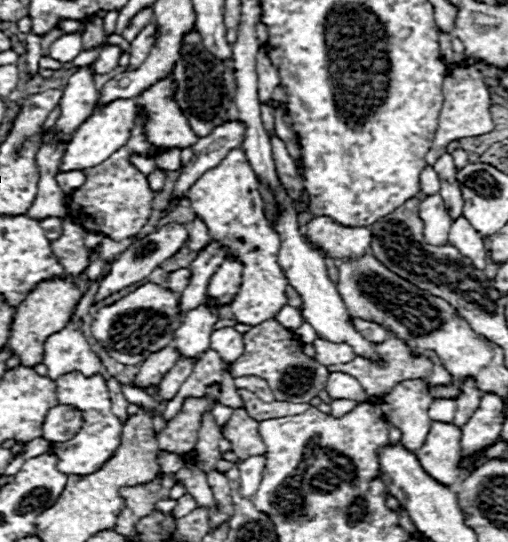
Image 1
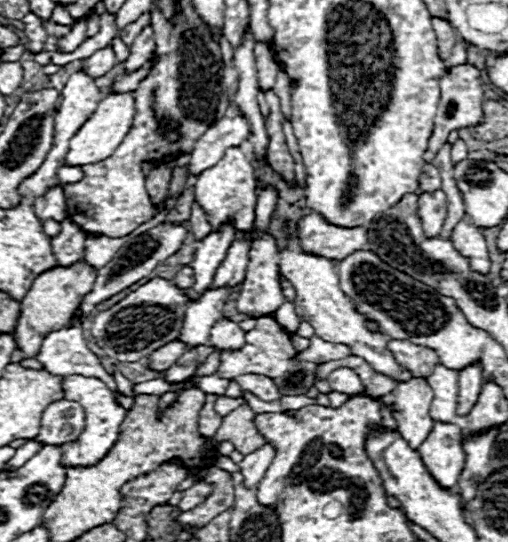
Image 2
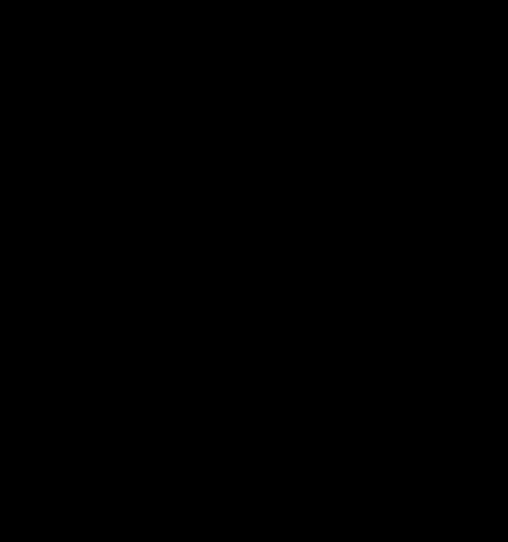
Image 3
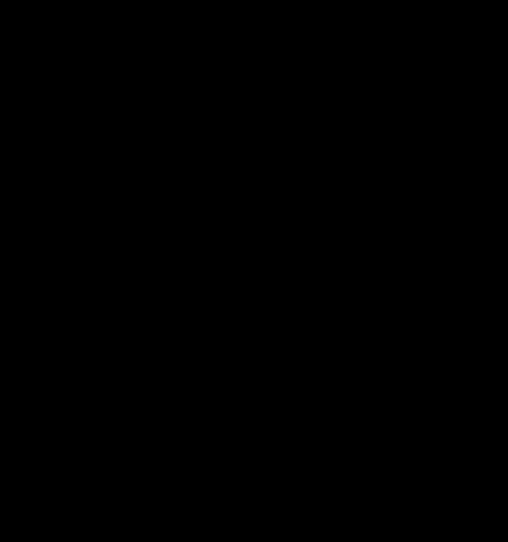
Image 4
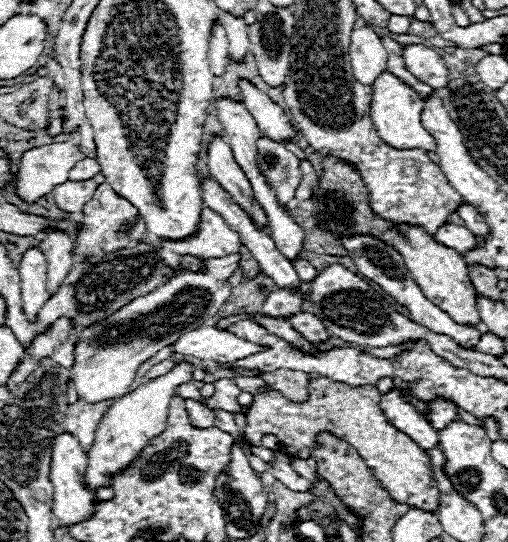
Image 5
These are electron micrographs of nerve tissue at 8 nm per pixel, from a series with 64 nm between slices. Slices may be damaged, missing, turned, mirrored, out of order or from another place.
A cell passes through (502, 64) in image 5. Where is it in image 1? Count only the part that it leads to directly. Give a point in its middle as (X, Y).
(5, 78)

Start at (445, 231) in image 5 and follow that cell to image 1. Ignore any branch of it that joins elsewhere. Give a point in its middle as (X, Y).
(70, 250)

